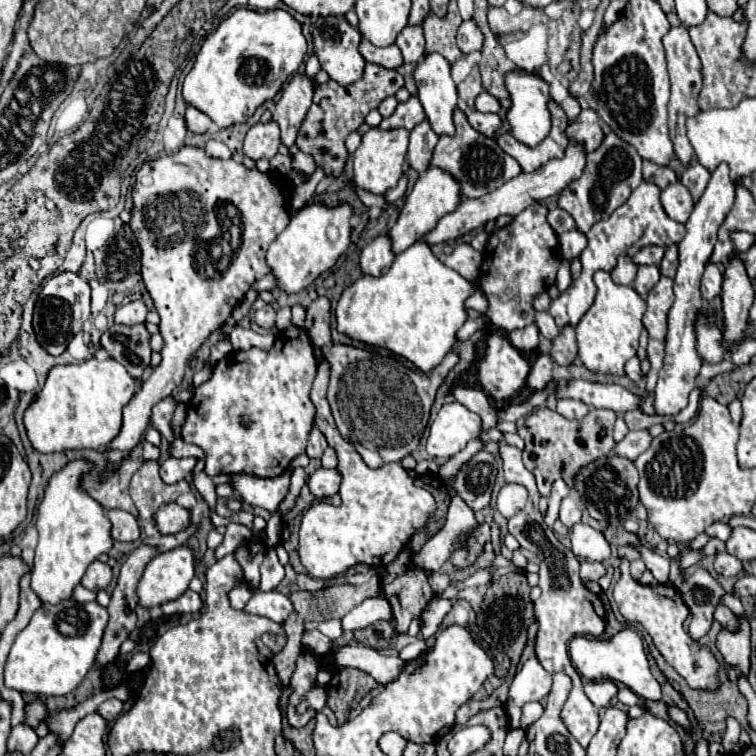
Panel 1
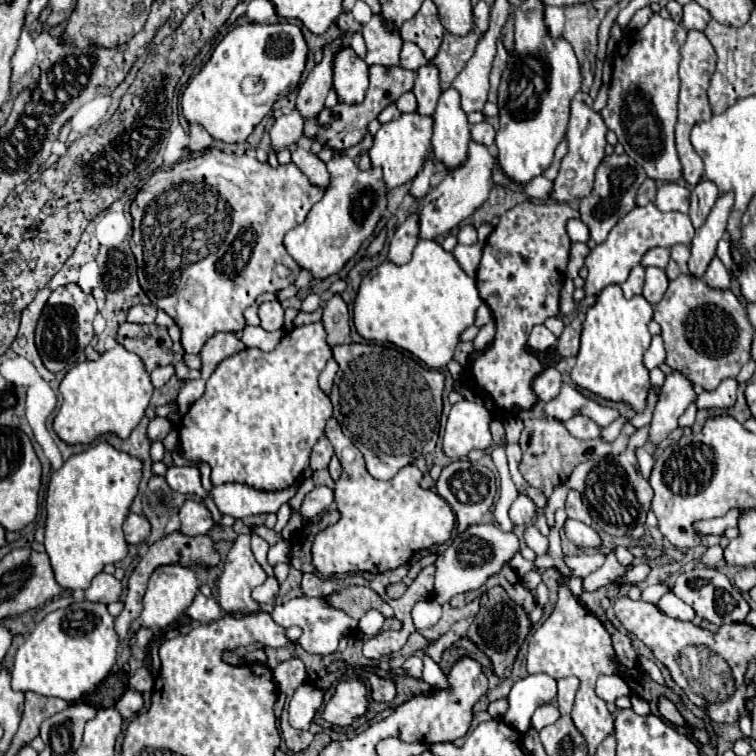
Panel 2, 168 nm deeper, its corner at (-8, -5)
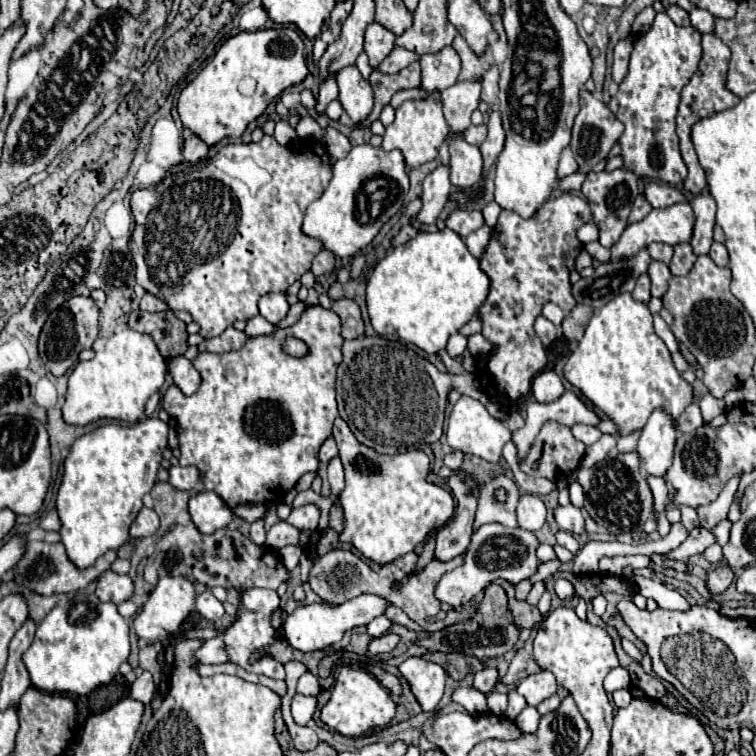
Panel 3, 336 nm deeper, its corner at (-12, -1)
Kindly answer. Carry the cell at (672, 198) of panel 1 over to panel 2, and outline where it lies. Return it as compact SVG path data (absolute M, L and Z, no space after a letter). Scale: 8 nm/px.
M666 182L658 186L656 194L656 206L662 212L688 212L690 208L690 190L676 182Z

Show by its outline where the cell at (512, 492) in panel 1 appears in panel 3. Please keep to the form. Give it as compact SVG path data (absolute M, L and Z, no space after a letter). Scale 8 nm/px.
M522 494L516 514L518 514L518 526L530 532L538 532L546 522L546 506L536 494Z

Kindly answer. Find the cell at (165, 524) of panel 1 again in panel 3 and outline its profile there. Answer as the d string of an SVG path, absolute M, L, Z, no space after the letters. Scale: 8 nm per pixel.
M200 492L190 498L190 516L196 528L204 534L212 534L220 528L226 528L234 514L228 504L216 492Z

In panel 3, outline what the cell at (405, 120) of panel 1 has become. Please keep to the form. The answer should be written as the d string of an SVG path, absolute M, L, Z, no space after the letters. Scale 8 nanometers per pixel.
M452 46L442 48L436 54L424 54L420 56L422 66L422 88L430 92L432 88L444 90L446 86L452 86L460 74L460 56Z

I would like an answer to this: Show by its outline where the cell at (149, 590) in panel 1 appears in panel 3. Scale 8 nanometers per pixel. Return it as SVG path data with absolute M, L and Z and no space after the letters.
M164 576L164 578L160 578L156 588L150 592L150 598L146 600L142 612L134 618L136 636L140 640L148 642L148 644L164 642L166 638L174 636L180 630L180 624L186 620L186 616L194 608L194 600L196 600L196 592L194 592L192 582L184 580L182 576Z

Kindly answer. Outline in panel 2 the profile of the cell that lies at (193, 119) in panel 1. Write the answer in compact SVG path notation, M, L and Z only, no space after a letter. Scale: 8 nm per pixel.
M190 124L190 142L188 142L188 148L192 152L202 152L202 150L210 148L212 140L214 138L200 124Z

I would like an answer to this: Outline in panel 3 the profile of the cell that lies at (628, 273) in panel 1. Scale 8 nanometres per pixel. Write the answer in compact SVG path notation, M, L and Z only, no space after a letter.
M644 274L644 276L638 278L632 296L634 296L634 300L638 300L638 302L644 302L644 304L650 302L650 278L648 278L648 274Z

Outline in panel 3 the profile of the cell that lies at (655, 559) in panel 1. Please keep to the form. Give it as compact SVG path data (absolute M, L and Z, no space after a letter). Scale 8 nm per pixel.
M718 566L714 568L712 572L708 572L708 578L706 578L706 584L710 588L712 594L722 594L734 580L734 574L730 570L730 566Z

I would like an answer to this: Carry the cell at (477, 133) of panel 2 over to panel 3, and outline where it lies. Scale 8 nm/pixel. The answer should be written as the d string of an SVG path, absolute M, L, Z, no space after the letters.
M480 124L480 126L470 126L470 128L466 128L466 132L464 132L464 140L468 142L468 144L474 144L474 146L480 146L482 142L484 142L484 136L488 134L488 128L484 126L484 124Z

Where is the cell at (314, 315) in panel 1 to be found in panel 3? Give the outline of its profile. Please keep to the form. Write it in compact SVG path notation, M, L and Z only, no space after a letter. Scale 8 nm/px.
M342 298L342 300L334 302L332 310L342 320L342 338L344 340L354 340L354 338L364 334L364 320L362 320L362 312L360 312L356 302Z

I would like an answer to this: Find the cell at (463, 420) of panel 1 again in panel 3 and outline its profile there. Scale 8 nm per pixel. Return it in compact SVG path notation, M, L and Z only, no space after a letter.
M462 396L452 408L446 438L454 450L462 450L464 454L474 454L474 456L480 456L480 458L496 464L502 458L504 444L510 442L510 430L500 420L490 416L490 412L486 410L486 406L480 400Z

